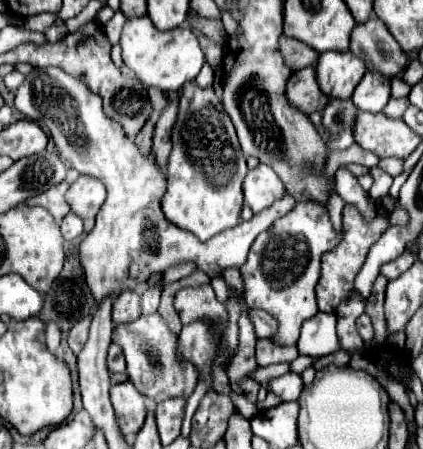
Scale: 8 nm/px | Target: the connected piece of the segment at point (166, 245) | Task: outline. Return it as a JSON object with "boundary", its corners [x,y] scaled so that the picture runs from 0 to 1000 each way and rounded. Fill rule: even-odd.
{"boundary":[[[142,151],[71,160],[57,187],[38,200],[38,241],[57,258],[99,263],[142,347],[189,388],[236,401],[255,423],[251,450],[227,481],[222,512],[189,543],[189,588],[227,668],[222,682],[232,682],[246,659],[340,641],[355,615],[374,615],[430,584],[459,584],[496,619],[520,615],[534,597],[567,597],[582,584],[605,526],[634,512],[700,454],[700,445],[676,432],[634,468],[600,477],[596,490],[567,494],[558,508],[530,512],[492,539],[473,539],[454,517],[392,490],[378,459],[392,428],[392,383],[369,356],[359,356],[359,339],[336,343],[317,312],[293,298],[284,276],[246,254],[236,214],[208,205],[203,187],[161,169]]]}

